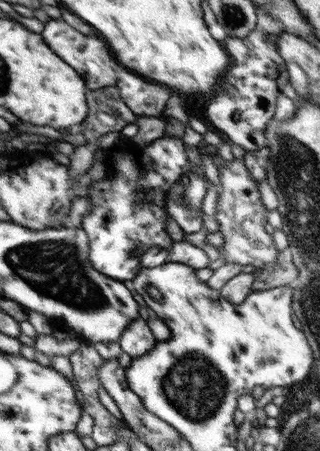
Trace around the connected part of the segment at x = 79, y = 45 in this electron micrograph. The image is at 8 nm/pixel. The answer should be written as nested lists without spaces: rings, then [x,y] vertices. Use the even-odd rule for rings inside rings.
[[[50,20],[46,24],[42,36],[46,36],[46,42],[54,48],[54,52],[58,52],[58,56],[62,56],[72,68],[78,68],[78,72],[82,72],[82,76],[86,76],[86,84],[90,84],[90,90],[104,87],[117,88],[122,104],[136,116],[156,117],[156,114],[166,106],[168,96],[174,94],[172,89],[168,90],[168,87],[163,84],[144,82],[136,74],[126,72],[122,66],[116,64],[114,56],[110,54],[110,50],[106,48],[104,42],[100,42],[98,38],[82,36],[82,32],[78,32],[64,20]]]

